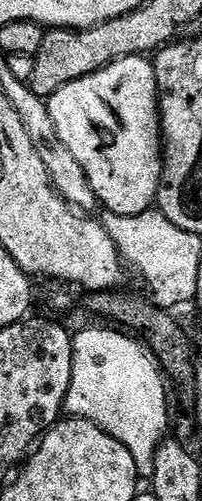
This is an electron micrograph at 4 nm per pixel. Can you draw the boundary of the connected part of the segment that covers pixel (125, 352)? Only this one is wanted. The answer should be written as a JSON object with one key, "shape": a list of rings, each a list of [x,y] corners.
{"shape":[[[118,328],[106,329],[110,330],[82,330],[73,335],[72,380],[64,410],[67,415],[95,422],[120,440],[132,452],[132,460],[136,460],[139,479],[150,480],[156,468],[158,446],[168,434],[167,383],[154,355],[137,337]]]}

